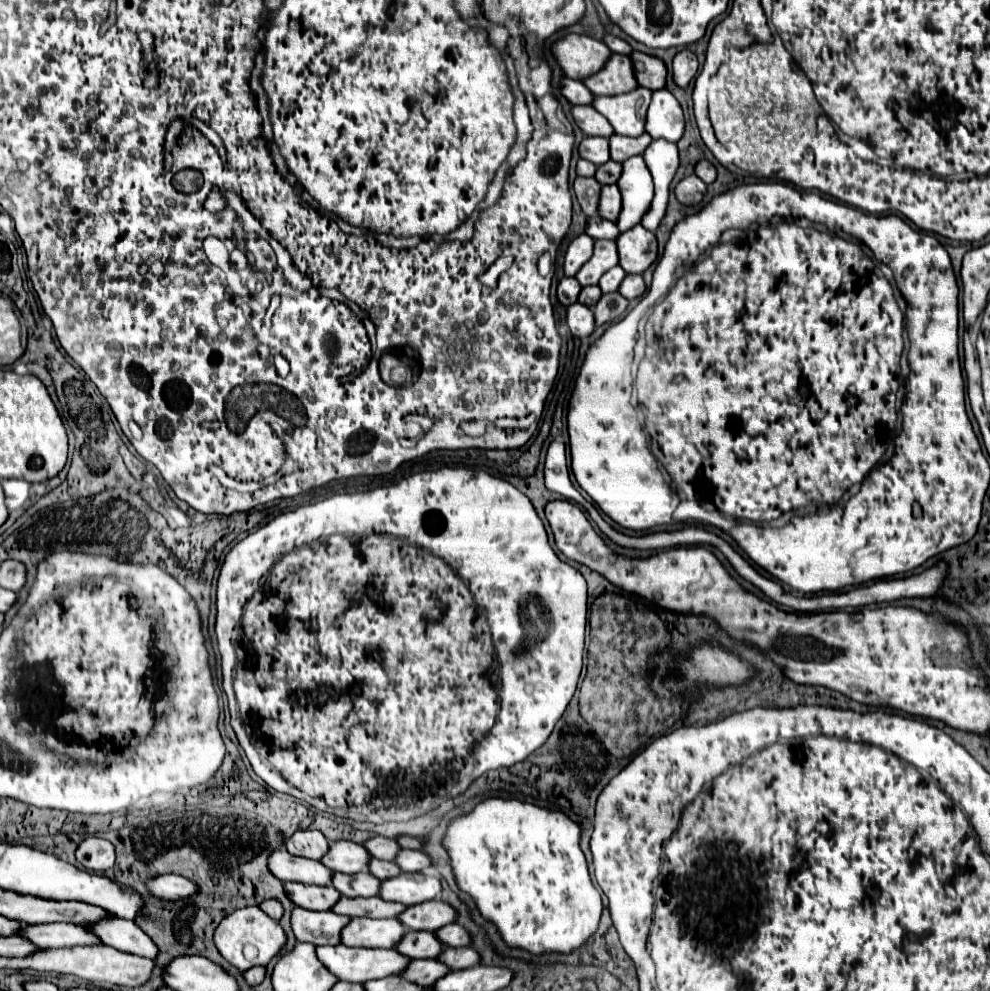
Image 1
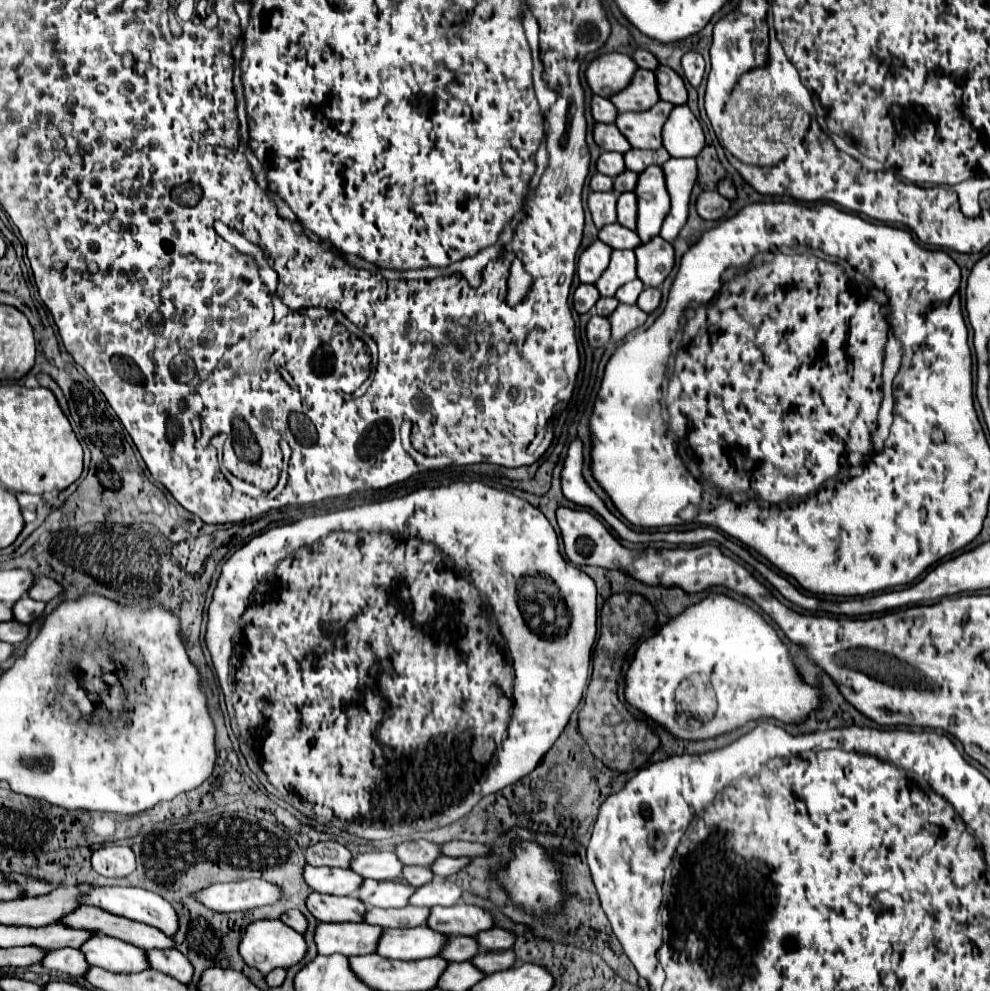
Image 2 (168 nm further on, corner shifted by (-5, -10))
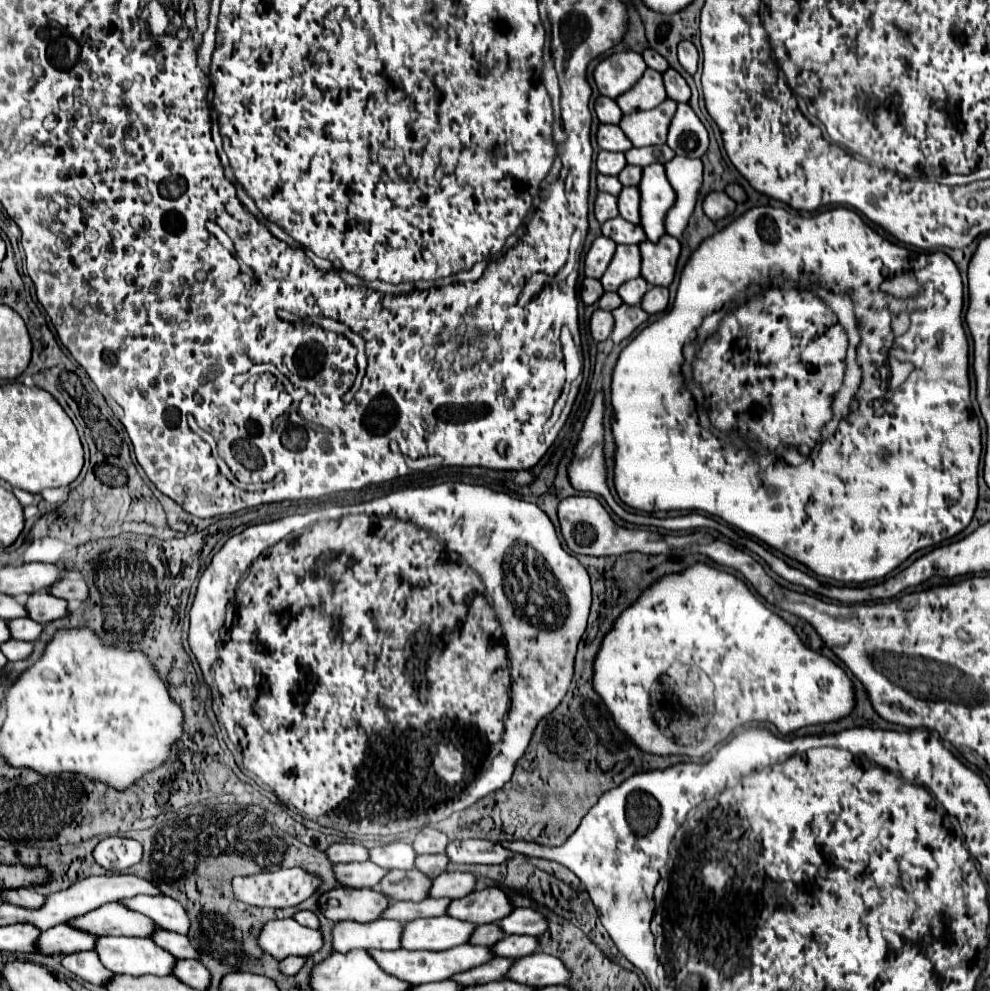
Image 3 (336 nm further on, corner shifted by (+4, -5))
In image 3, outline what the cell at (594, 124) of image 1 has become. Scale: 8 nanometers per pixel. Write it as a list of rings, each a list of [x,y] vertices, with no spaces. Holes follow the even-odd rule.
[[[600,125],[598,133],[596,133],[596,141],[598,141],[600,149],[604,149],[604,151],[626,153],[628,149],[632,149],[632,143],[628,141],[628,137],[624,135],[624,131],[618,125]]]

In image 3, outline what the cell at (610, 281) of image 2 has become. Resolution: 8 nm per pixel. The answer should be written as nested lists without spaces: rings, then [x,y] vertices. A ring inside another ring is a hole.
[[[618,245],[612,263],[602,275],[602,285],[606,291],[618,291],[618,287],[630,279],[640,277],[640,247],[638,245]]]

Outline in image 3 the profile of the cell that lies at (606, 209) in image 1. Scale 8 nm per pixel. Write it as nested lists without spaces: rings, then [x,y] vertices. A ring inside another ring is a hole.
[[[624,187],[622,193],[618,195],[620,215],[622,215],[626,221],[638,225],[638,223],[640,223],[638,207],[640,207],[640,191],[638,191],[638,187]]]

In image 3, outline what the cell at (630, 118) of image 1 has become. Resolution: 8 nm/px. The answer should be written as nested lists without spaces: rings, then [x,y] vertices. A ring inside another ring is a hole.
[[[666,99],[660,107],[654,107],[650,111],[638,111],[634,115],[624,115],[620,121],[620,127],[634,147],[664,145],[676,105],[678,103],[674,103],[672,99]]]

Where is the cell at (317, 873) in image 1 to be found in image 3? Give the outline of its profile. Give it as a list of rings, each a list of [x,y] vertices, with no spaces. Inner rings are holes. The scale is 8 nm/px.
[[[338,863],[334,865],[336,877],[346,887],[378,887],[378,883],[388,875],[388,869],[376,863]]]

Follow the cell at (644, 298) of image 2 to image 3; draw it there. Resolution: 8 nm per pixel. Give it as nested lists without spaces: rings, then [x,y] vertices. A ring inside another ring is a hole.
[[[650,287],[650,291],[642,299],[642,309],[650,315],[662,313],[668,307],[668,289],[666,287]]]

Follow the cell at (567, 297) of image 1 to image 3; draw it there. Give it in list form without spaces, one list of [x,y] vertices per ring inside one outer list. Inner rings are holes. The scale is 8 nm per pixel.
[[[586,277],[584,279],[584,283],[582,283],[582,301],[586,303],[586,305],[592,305],[592,303],[596,303],[602,295],[604,295],[604,289],[602,289],[602,283],[598,281],[598,279],[590,279],[590,277]]]

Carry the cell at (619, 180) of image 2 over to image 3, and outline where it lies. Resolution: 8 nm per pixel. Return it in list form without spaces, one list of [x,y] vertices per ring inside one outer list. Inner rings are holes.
[[[626,165],[622,169],[622,173],[618,175],[618,179],[622,181],[622,185],[638,185],[642,179],[642,167],[634,167],[634,165]]]

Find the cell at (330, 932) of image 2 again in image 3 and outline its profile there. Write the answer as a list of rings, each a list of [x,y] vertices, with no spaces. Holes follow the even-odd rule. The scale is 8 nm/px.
[[[378,919],[370,923],[342,921],[334,925],[334,949],[340,953],[352,949],[400,949],[404,923]]]

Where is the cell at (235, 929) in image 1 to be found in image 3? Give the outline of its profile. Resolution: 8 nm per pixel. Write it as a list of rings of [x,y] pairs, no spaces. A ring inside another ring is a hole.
[[[294,919],[270,921],[260,933],[260,947],[276,959],[286,959],[290,955],[308,957],[324,945],[320,931],[308,929]]]

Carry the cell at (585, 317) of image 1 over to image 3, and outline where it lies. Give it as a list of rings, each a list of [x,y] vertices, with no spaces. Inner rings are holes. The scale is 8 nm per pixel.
[[[604,309],[594,311],[592,321],[590,321],[592,337],[596,341],[606,341],[610,337],[610,331],[612,329],[614,329],[614,315],[610,311],[604,311]]]

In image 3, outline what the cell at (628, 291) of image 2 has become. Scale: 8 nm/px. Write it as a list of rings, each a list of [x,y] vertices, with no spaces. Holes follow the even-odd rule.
[[[638,277],[638,279],[632,279],[632,281],[626,281],[620,289],[618,289],[618,295],[624,299],[624,303],[628,305],[638,305],[642,301],[642,295],[650,289],[650,285],[646,283],[646,279]]]

